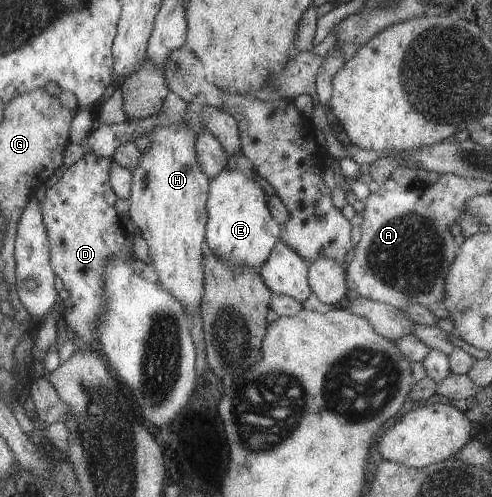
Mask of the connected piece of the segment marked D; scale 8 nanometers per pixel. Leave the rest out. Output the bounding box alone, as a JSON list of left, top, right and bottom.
[42,151,133,349]

